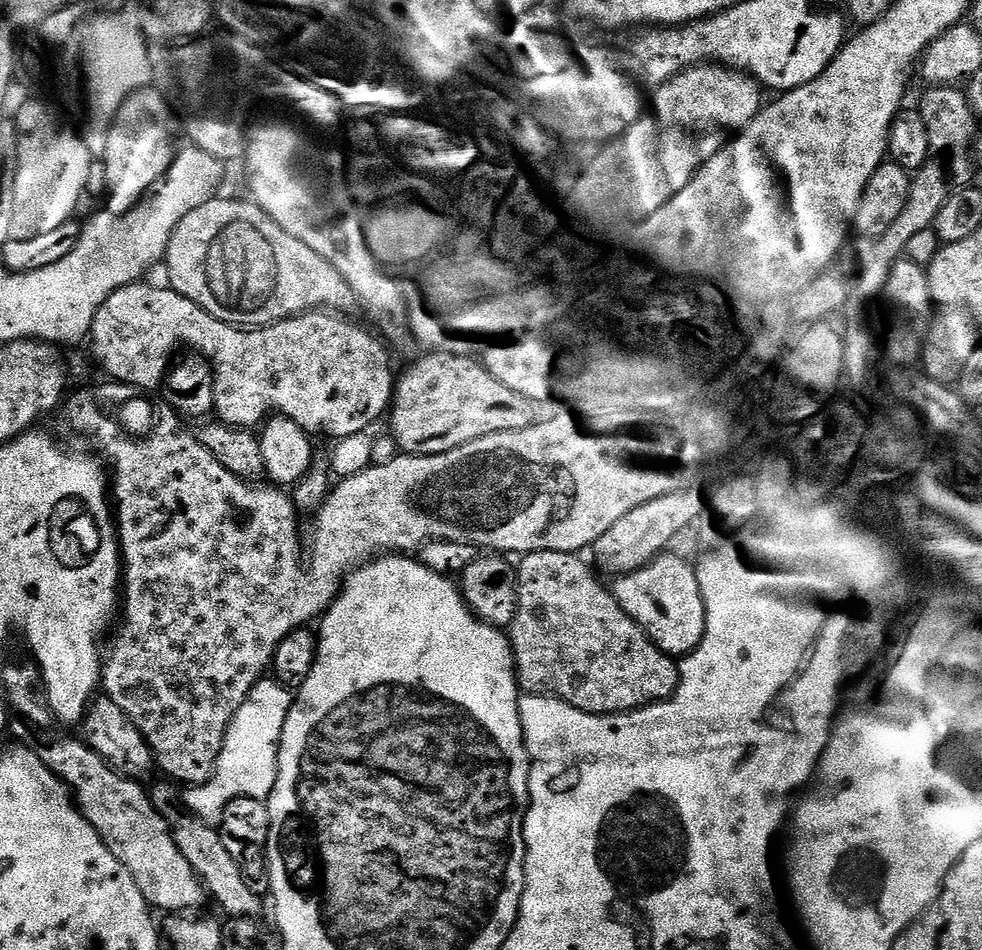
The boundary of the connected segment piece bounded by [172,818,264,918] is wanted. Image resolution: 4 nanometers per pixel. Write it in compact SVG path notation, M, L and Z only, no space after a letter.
M187 818L174 824L172 837L186 862L190 862L193 872L196 873L201 884L204 885L207 895L212 896L225 908L232 918L256 918L263 910L264 904L260 901L260 896L253 888L253 885L246 879L245 873L239 864L222 846L222 838L219 831L213 825L204 823L203 820Z

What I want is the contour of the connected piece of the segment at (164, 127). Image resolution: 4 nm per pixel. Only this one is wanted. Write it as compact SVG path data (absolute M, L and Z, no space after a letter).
M149 86L133 93L117 112L109 131L109 144L102 163L104 176L108 179L106 208L115 216L124 216L135 208L136 203L153 191L170 166L176 163L178 116L173 105L165 97L164 101L154 89Z

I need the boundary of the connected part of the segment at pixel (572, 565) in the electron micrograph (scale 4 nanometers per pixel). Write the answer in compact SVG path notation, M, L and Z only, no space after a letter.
M542 550L521 555L520 565L515 565L516 613L510 625L510 660L519 691L555 696L592 716L635 712L647 704L667 700L680 681L677 661L653 646L642 629L621 610L611 591L592 577L593 569L588 569L580 559L574 552Z

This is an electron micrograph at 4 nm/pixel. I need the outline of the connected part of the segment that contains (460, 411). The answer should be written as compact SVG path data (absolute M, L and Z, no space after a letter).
M424 354L417 364L404 372L404 377L394 384L390 417L392 416L392 436L401 453L409 456L433 456L454 450L458 446L466 446L466 442L474 442L478 438L486 438L490 434L509 432L525 427L525 405L512 395L506 386L494 382L489 374L475 359L466 356L449 354Z

